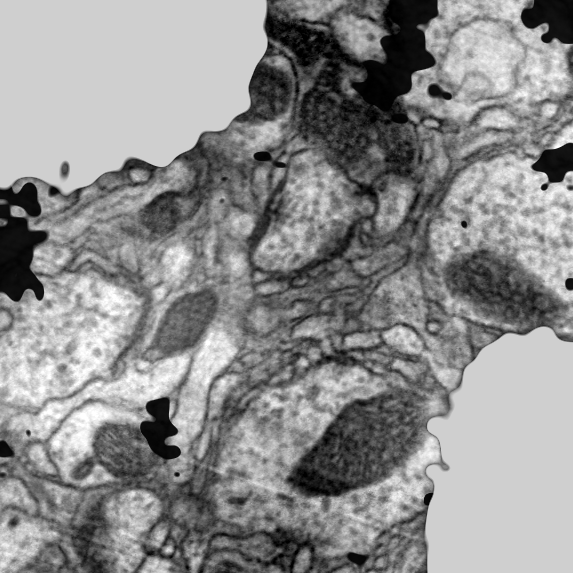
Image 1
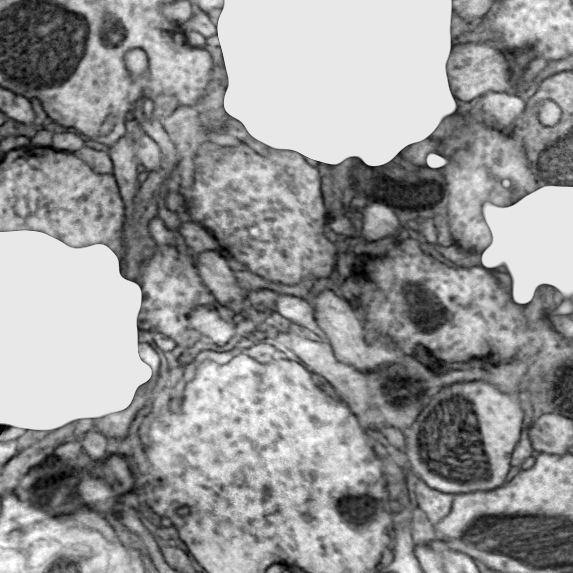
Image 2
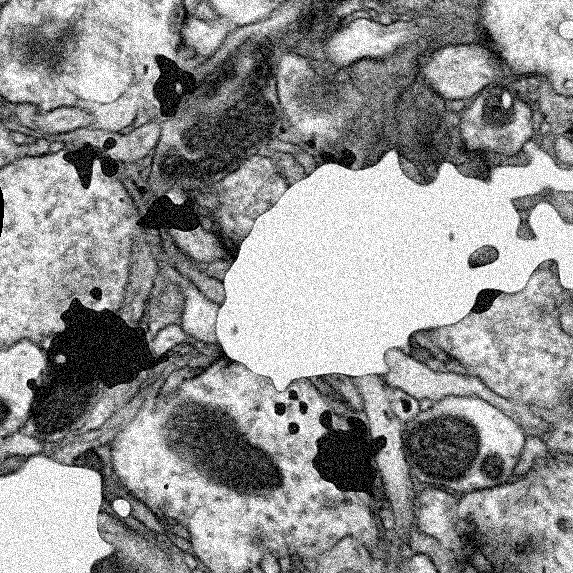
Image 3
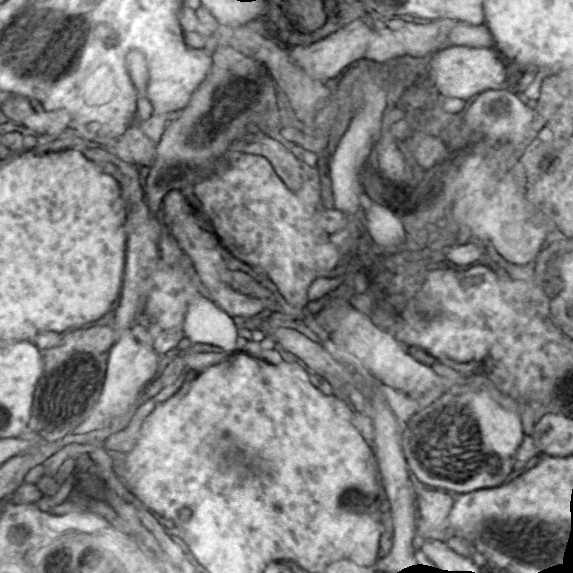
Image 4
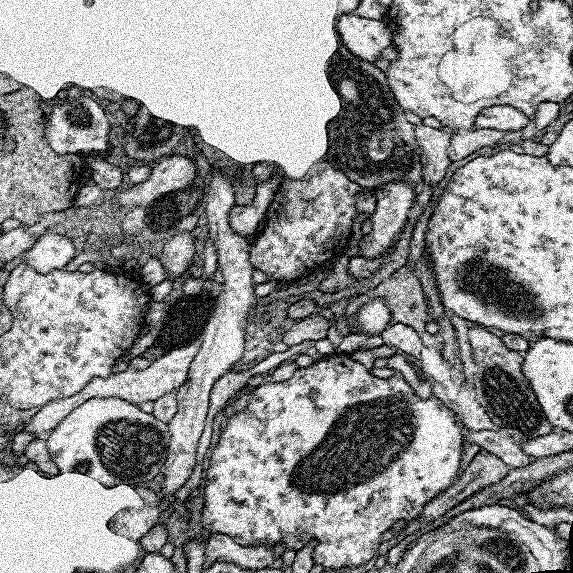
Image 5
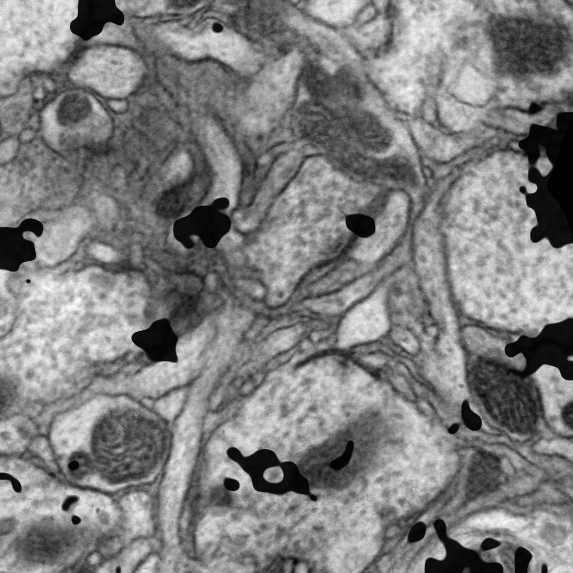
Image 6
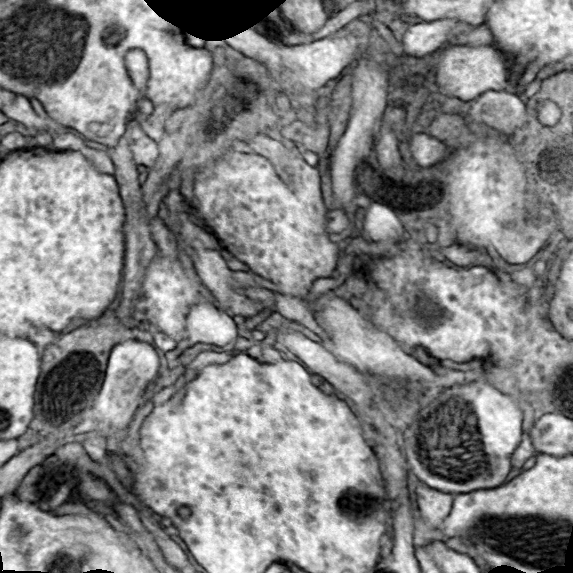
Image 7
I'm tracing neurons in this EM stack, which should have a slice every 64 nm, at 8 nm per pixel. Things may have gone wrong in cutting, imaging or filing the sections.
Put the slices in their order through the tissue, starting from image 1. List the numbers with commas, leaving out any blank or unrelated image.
1, 5, 3, 6, 4, 7, 2

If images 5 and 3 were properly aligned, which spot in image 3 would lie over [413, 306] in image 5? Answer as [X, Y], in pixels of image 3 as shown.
[159, 306]

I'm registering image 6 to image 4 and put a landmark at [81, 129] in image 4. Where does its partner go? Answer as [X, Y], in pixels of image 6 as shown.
[491, 129]

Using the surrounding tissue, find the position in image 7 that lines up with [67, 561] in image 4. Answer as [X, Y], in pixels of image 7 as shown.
[67, 561]

